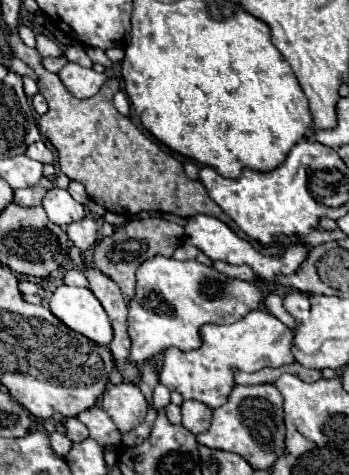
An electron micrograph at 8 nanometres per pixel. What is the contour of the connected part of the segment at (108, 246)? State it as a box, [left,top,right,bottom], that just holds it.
[92,218,184,298]

